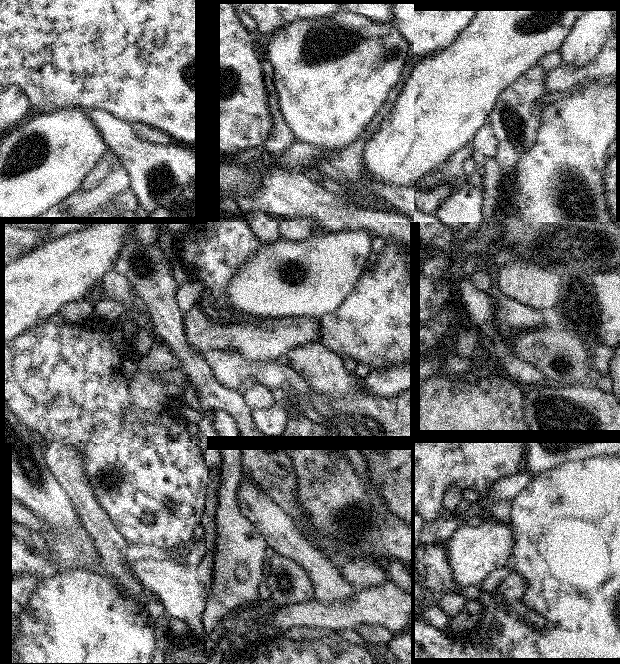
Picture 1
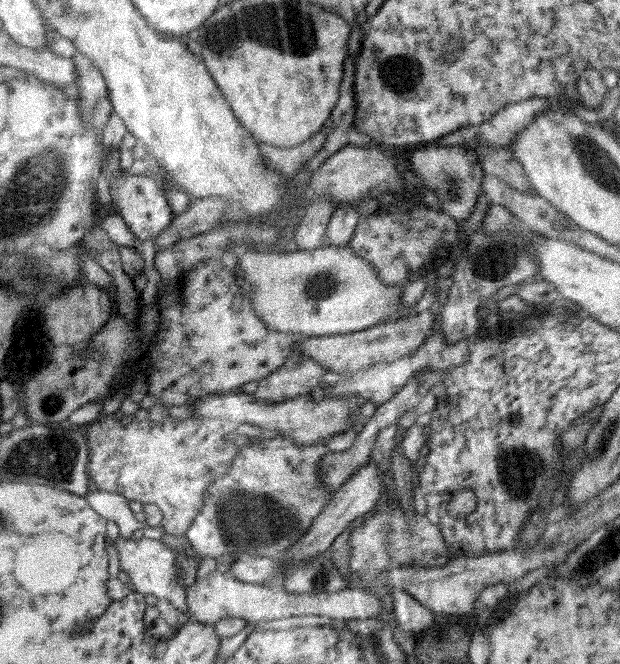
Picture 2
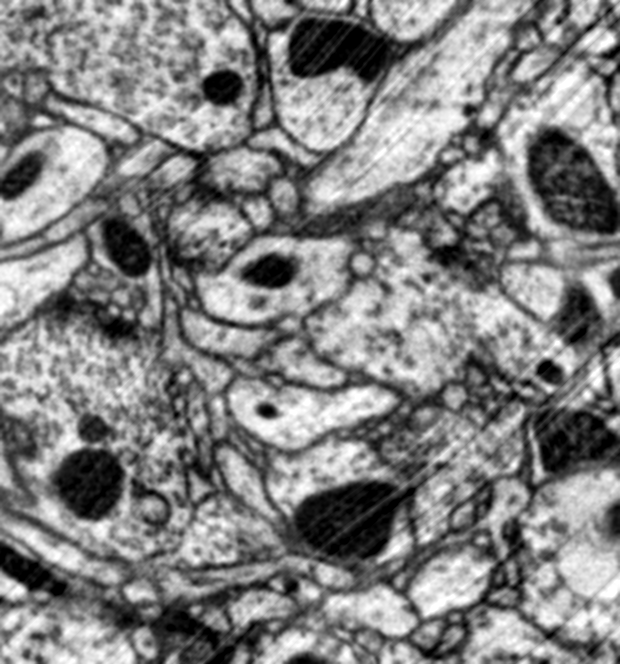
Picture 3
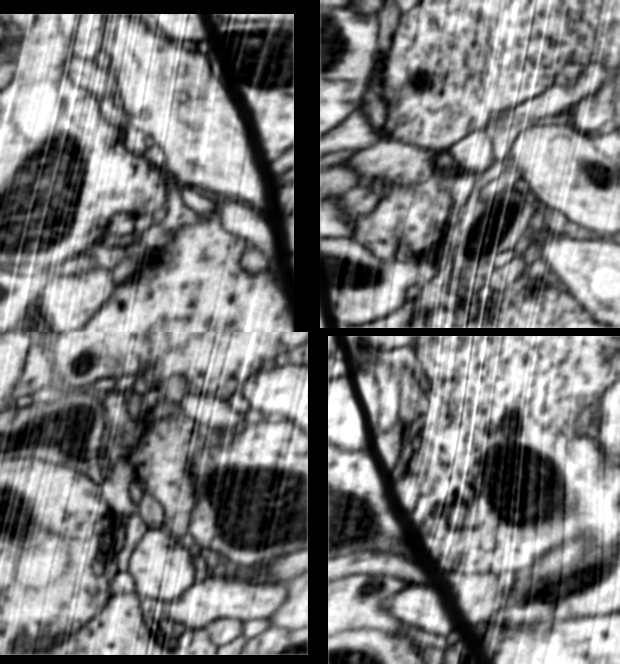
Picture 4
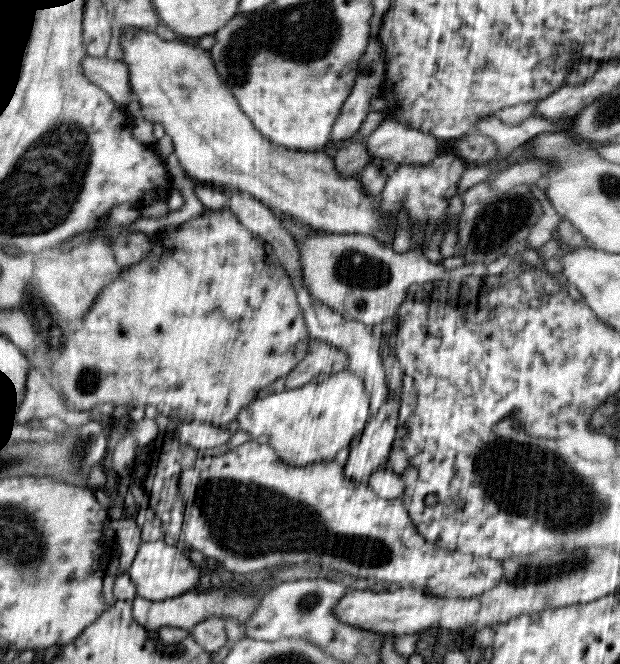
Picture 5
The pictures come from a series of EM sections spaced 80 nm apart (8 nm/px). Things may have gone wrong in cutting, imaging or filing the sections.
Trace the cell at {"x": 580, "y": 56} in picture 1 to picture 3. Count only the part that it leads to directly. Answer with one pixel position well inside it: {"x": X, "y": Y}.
{"x": 586, "y": 0}

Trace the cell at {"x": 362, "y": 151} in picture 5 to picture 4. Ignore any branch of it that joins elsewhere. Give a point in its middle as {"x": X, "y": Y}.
{"x": 339, "y": 179}

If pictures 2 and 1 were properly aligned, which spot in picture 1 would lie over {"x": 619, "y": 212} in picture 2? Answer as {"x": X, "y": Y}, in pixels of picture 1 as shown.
{"x": 8, "y": 199}

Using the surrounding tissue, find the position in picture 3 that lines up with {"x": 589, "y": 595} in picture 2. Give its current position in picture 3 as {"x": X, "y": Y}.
{"x": 33, "y": 606}

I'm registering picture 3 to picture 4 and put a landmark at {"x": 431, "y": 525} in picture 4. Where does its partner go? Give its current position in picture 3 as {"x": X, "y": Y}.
{"x": 182, "y": 513}

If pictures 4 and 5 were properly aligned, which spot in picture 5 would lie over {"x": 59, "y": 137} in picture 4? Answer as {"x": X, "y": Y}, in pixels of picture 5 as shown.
{"x": 63, "y": 129}

